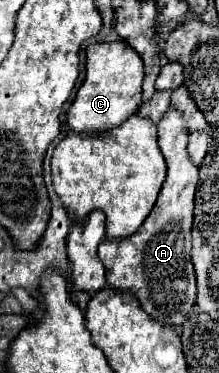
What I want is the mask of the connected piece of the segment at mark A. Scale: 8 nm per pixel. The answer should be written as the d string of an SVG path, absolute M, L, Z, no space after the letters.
M169 108L159 122L159 148L169 172L151 214L135 234L127 238L103 238L99 244L99 258L107 270L107 284L115 290L131 290L149 316L169 326L181 326L183 320L187 320L197 294L191 262L191 226L199 166L191 162L187 144L189 128L181 112Z

